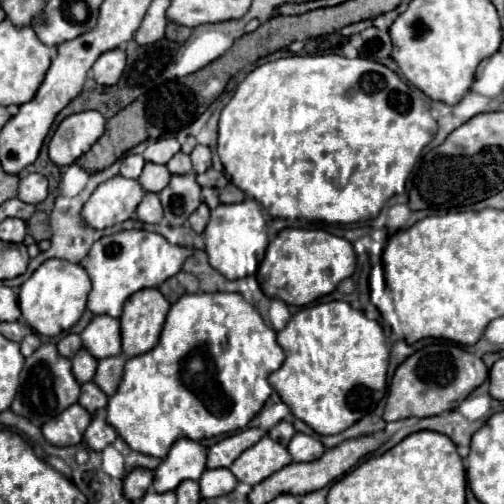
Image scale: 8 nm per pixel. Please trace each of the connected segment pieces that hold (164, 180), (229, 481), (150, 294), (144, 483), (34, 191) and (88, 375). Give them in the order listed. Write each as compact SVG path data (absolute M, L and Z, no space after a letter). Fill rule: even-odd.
M148 162L138 178L140 186L146 190L146 192L160 192L168 182L170 182L172 174L168 172L166 166L160 166L160 164L152 164Z
M216 468L216 470L206 470L200 476L198 484L202 498L216 498L230 494L238 486L238 480L228 468Z
M156 288L138 290L128 298L120 316L124 356L134 358L136 354L146 354L156 346L168 308L170 304Z
M136 468L124 478L124 496L130 502L138 502L152 488L154 474L146 468Z
M28 174L20 178L20 188L18 188L18 198L28 204L38 204L46 198L48 194L48 180L42 174Z
M84 348L76 352L76 356L72 358L72 374L76 378L78 384L84 384L84 382L90 382L96 374L96 366L98 366L98 360L94 356L90 356Z

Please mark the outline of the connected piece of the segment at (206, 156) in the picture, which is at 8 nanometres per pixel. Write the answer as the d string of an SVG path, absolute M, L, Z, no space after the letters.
M196 146L190 154L190 160L192 160L192 168L196 174L202 174L206 172L210 166L212 166L212 160L210 160L210 148L208 146Z

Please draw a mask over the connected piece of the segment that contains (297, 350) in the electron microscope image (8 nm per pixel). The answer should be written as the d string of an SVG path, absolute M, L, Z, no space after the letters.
M334 300L302 308L290 318L286 328L278 332L278 344L286 352L286 360L276 372L270 374L268 380L292 414L322 436L338 434L350 428L368 412L372 412L386 394L388 346L382 326L376 320L366 318L362 310L354 310L348 302Z

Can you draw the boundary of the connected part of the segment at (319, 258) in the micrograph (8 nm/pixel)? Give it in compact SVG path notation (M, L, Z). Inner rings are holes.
M284 228L270 242L256 278L268 298L284 300L290 306L306 306L320 296L334 292L344 278L354 274L354 268L356 252L348 240L342 240L324 230Z

